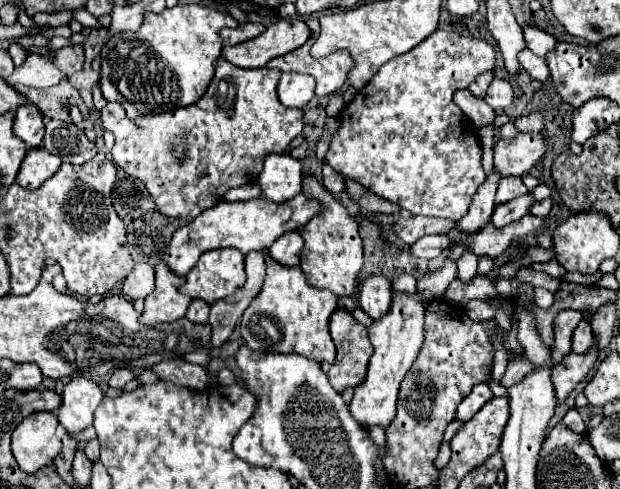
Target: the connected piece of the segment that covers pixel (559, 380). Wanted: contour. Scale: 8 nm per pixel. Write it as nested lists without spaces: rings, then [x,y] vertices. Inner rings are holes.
[[[594,344],[584,354],[570,352],[568,360],[562,360],[560,364],[554,366],[554,370],[552,370],[552,382],[554,382],[554,388],[556,388],[558,402],[566,400],[566,396],[576,388],[576,384],[586,378],[588,370],[594,368],[594,364],[598,360],[598,354],[600,354],[600,350]]]

